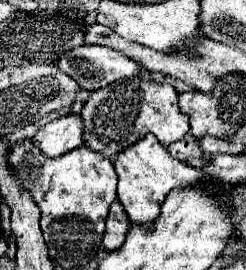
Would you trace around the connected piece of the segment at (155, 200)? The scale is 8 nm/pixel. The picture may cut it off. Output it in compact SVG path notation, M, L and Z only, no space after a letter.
M148 133L146 137L142 137L128 149L120 151L112 163L114 163L116 175L118 175L118 201L124 205L128 219L138 225L140 223L150 225L158 217L160 205L162 205L164 197L172 191L172 187L194 185L194 183L202 181L200 169L188 167L184 161L174 159L168 153L168 149L162 147L160 141L156 141L156 137L152 137L152 133Z

